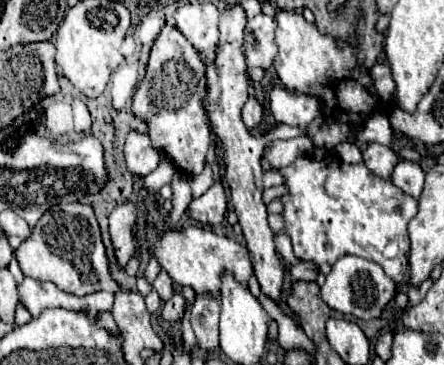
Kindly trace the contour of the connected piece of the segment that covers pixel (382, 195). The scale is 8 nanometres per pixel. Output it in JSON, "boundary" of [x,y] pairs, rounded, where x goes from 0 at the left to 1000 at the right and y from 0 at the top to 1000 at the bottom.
{"boundary":[[[736,419],[732,436],[714,441],[700,430],[682,430],[637,458],[642,507],[651,518],[646,534],[633,540],[642,578],[642,633],[660,660],[660,693],[669,710],[696,710],[718,726],[723,748],[741,748],[750,721],[773,699],[804,699],[831,715],[854,721],[867,748],[890,770],[912,770],[923,685],[919,611],[939,584],[939,551],[908,523],[899,523],[881,496],[854,490],[827,468],[822,447],[782,452],[755,419]]]}

